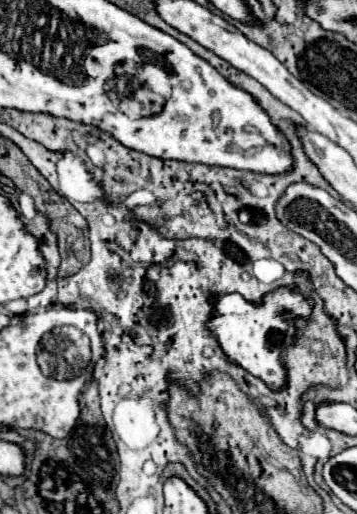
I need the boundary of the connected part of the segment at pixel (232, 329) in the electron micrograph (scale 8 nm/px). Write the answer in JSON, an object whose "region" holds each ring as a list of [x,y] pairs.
{"region":[[[293,285],[277,287],[261,297],[259,303],[247,301],[239,293],[225,293],[211,299],[213,311],[207,319],[207,329],[211,337],[217,339],[227,361],[239,365],[251,375],[259,377],[271,391],[281,391],[287,387],[287,373],[283,365],[283,351],[297,341],[297,321],[309,321],[315,301],[303,297]]]}

